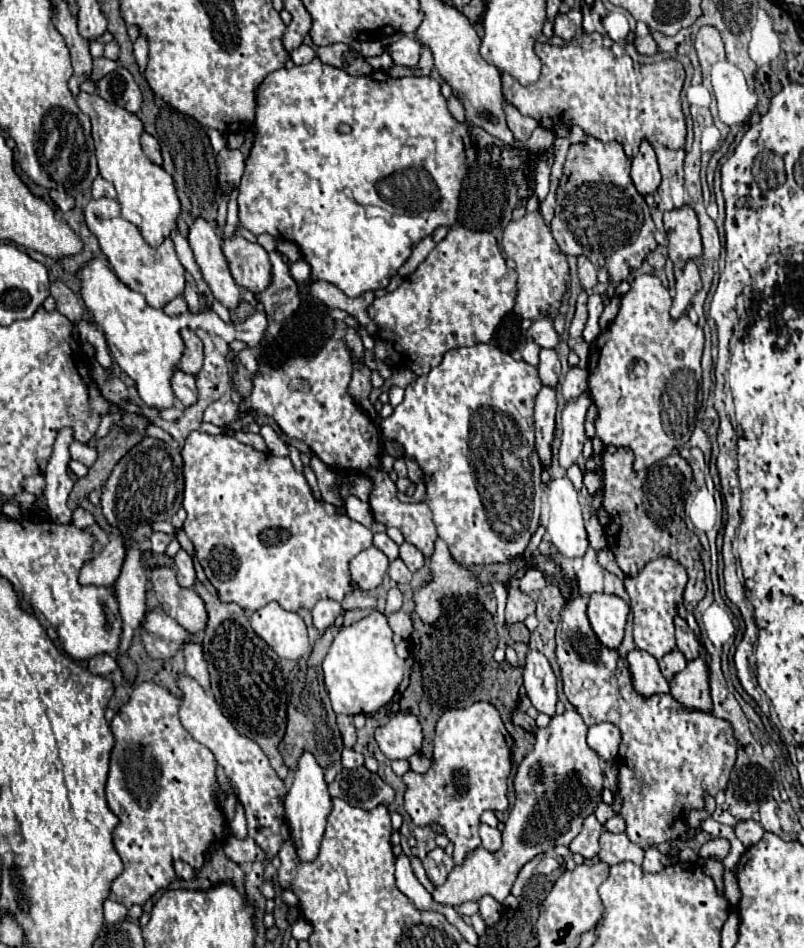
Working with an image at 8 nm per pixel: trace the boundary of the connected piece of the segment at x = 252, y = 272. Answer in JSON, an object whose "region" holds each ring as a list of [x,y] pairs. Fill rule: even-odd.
{"region":[[[234,234],[230,238],[222,238],[222,252],[236,284],[252,290],[254,294],[268,286],[272,266],[268,252],[258,242],[248,242]]]}

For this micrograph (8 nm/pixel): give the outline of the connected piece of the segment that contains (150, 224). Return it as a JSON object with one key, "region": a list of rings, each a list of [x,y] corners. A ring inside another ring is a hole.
{"region":[[[80,92],[78,106],[92,120],[92,138],[96,146],[96,158],[100,176],[114,184],[118,192],[118,202],[122,206],[122,216],[138,226],[140,234],[150,246],[158,246],[170,230],[176,226],[180,214],[180,202],[176,196],[174,180],[156,164],[152,164],[140,146],[140,136],[144,134],[142,120],[124,110],[114,102],[106,102],[98,94]]]}

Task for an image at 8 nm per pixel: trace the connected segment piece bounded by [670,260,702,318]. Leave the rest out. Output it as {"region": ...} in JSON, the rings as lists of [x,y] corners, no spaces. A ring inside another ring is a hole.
{"region":[[[688,260],[686,266],[682,268],[680,276],[676,278],[676,296],[674,296],[674,304],[672,304],[672,318],[678,318],[692,302],[694,294],[702,288],[700,276],[698,276],[698,266],[694,260]]]}

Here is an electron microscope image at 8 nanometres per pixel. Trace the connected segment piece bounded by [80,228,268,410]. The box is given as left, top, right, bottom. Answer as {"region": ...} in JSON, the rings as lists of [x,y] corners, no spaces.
{"region":[[[174,228],[172,230],[172,240],[174,240],[176,254],[178,254],[182,266],[194,276],[194,280],[198,284],[198,294],[200,294],[200,300],[202,300],[202,308],[198,312],[187,312],[172,317],[166,316],[162,310],[150,308],[146,298],[140,292],[130,290],[126,284],[122,284],[116,278],[116,274],[110,270],[110,266],[104,258],[94,258],[90,262],[90,266],[80,272],[80,276],[82,276],[82,298],[84,298],[86,306],[90,308],[90,312],[94,314],[94,320],[96,320],[98,328],[106,334],[108,348],[112,352],[116,364],[136,382],[136,390],[138,390],[142,402],[146,406],[152,406],[152,408],[158,408],[158,410],[166,410],[166,408],[172,408],[176,404],[176,396],[172,392],[172,376],[174,376],[174,372],[180,364],[180,358],[184,356],[184,342],[180,338],[182,329],[198,330],[198,328],[202,328],[208,334],[224,338],[226,342],[242,340],[250,348],[254,348],[264,338],[264,330],[266,330],[266,324],[268,324],[262,312],[252,314],[244,322],[226,324],[224,320],[220,320],[218,314],[206,304],[206,298],[210,296],[210,288],[204,282],[204,278],[200,274],[200,268],[198,268],[198,264],[192,256],[188,238],[182,236],[178,232],[178,228]]]}

